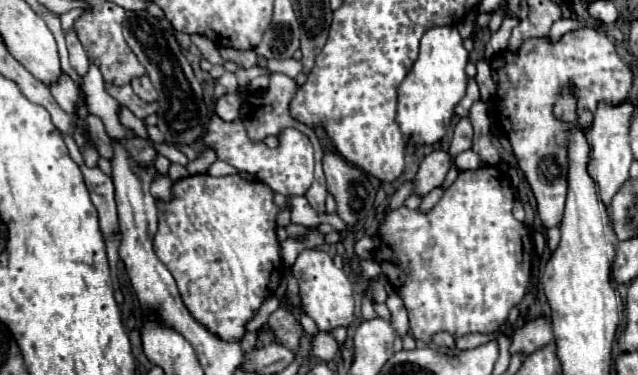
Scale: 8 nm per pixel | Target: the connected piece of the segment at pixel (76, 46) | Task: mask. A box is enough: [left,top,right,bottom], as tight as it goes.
[67,26,89,78]

